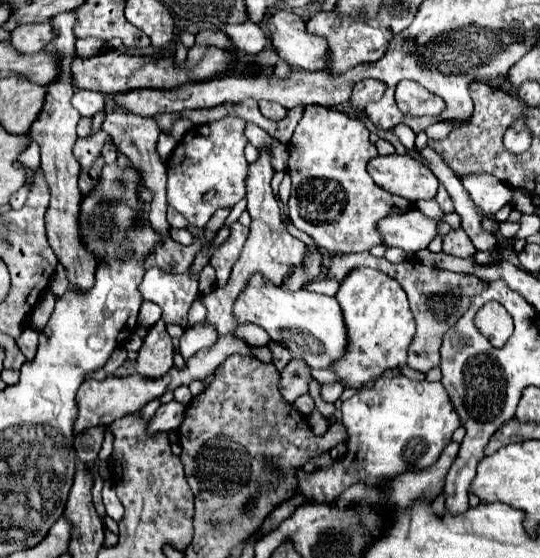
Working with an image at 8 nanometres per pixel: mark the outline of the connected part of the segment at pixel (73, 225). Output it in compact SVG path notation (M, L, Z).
M60 69L60 73L62 77L46 87L46 105L40 117L34 121L30 135L40 145L40 157L42 157L40 169L44 173L44 179L50 191L50 205L44 217L50 249L54 251L58 261L64 265L70 289L88 291L94 285L94 273L96 273L98 263L94 261L92 253L86 253L86 249L82 249L82 241L78 241L78 197L82 195L78 189L80 163L72 155L72 147L78 139L76 125L82 115L70 103L74 95L74 89L70 85L70 73L66 73L66 69Z

